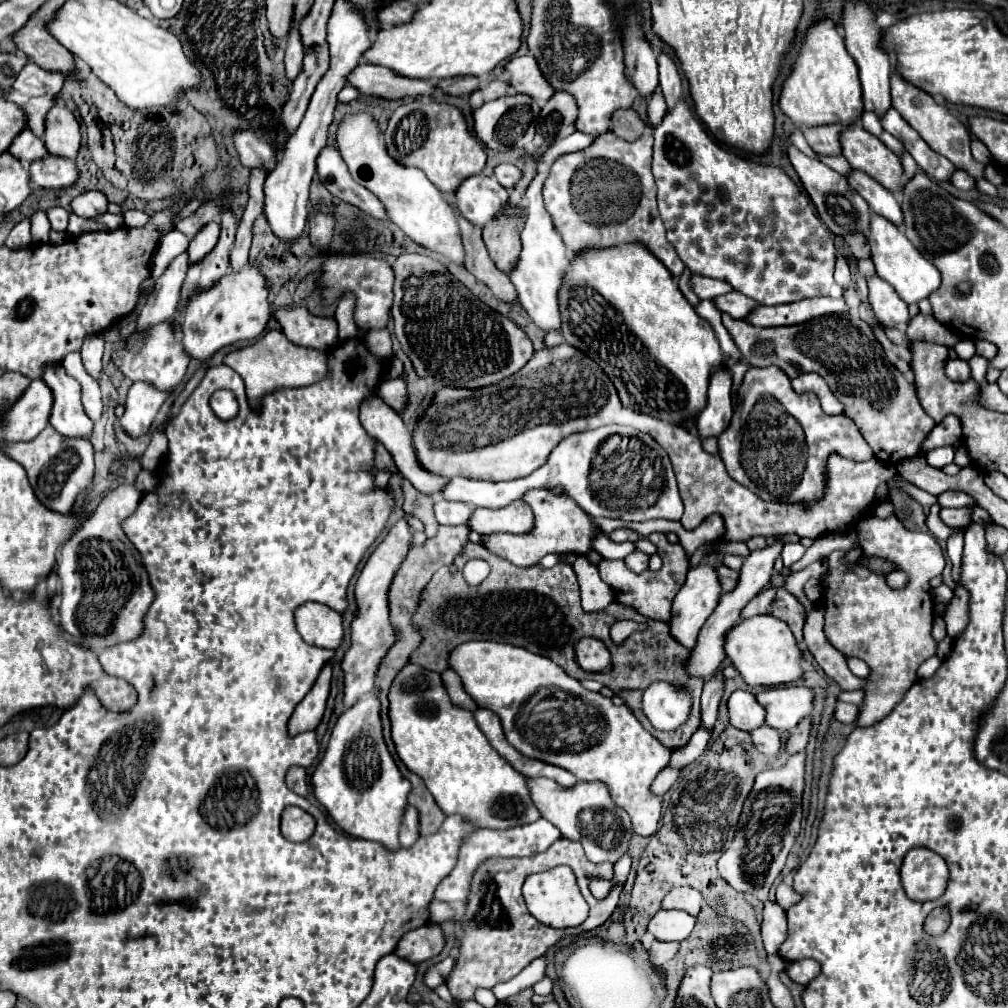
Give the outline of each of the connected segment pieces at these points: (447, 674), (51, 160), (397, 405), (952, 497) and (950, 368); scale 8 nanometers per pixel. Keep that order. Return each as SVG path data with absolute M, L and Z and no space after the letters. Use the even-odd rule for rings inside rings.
M449 668L449 670L445 670L445 672L441 674L441 678L443 678L445 686L447 686L447 692L449 692L453 704L459 704L459 706L463 706L463 708L467 708L467 710L471 710L471 712L477 708L477 704L473 702L473 698L471 698L469 694L465 694L465 688L463 688L461 678L457 676L457 672L453 672L453 670Z
M53 154L33 162L29 166L29 172L31 172L31 182L43 188L67 188L75 184L79 178L79 170L73 160Z
M399 374L397 378L389 378L383 380L377 388L379 398L391 406L397 414L401 414L409 402L409 390L407 390L407 380L403 378L403 374Z
M949 490L949 492L943 492L939 496L939 504L941 506L947 506L947 508L961 508L961 506L967 506L967 504L973 504L973 498L965 492L957 492L957 490Z
M949 358L945 364L945 372L947 372L947 378L953 382L965 382L971 378L969 364L965 360L959 360L959 358L955 358L955 360Z

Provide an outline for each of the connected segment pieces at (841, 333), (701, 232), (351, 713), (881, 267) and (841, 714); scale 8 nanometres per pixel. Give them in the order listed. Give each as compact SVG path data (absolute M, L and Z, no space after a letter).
M723 314L723 326L731 334L743 360L751 362L751 366L779 366L789 378L803 372L821 374L829 388L839 392L839 400L845 404L845 416L859 426L875 456L889 466L917 456L921 442L935 426L933 418L927 416L917 402L913 384L885 358L873 330L861 318L853 318L851 314L827 314L795 326L759 328L747 320L735 320Z
M681 98L661 120L661 124L657 124L655 128L655 146L653 146L653 176L655 176L655 184L657 184L657 202L659 202L659 212L661 218L665 222L667 228L667 240L675 246L679 258L683 260L685 266L689 266L695 274L701 276L709 276L709 278L719 278L729 282L737 292L753 298L755 302L763 304L763 306L775 306L775 304L789 304L789 302L797 302L803 298L811 298L811 296L827 296L831 292L833 286L833 264L835 264L835 246L833 240L829 236L829 230L825 228L825 224L819 220L819 216L815 214L815 208L809 200L809 196L777 166L771 164L759 164L753 158L743 158L727 148L721 148L717 140L713 140L707 130L703 128L701 120L691 112L689 104Z
M377 688L341 714L333 728L329 748L311 776L311 784L317 802L345 834L381 842L387 848L399 848L397 834L411 782L403 778L387 750Z
M871 212L867 240L871 246L871 258L875 262L877 274L883 280L887 280L907 304L917 304L921 298L927 298L933 290L939 288L941 284L939 270L921 256L921 252L907 240L903 230L899 230L899 226L893 226L883 216L877 216Z
M837 704L837 710L835 710L835 718L843 724L851 724L857 720L859 716L859 710L861 706L845 706L845 704Z

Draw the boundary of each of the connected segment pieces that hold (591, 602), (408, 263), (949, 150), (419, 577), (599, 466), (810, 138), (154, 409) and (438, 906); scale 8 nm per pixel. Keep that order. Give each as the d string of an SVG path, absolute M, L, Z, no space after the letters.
M559 554L561 562L571 564L573 572L577 572L577 582L581 588L581 606L585 612L599 612L607 608L615 598L615 592L599 580L597 566L589 562L581 554Z
M403 254L395 260L393 272L395 336L423 380L439 386L487 386L521 370L533 356L527 334L477 300L441 262L423 254Z
M897 72L891 74L891 104L893 108L899 110L899 114L921 134L921 138L941 156L945 156L947 160L951 160L955 164L955 168L961 168L965 172L969 172L974 179L982 178L985 165L977 162L971 156L969 150L969 132L967 128L947 112L945 106L939 106L931 94L923 92L921 88L905 82Z
M439 526L439 532L435 538L427 538L425 546L417 548L413 546L409 556L405 558L403 566L399 568L397 576L393 578L393 584L389 588L389 608L391 608L391 624L397 630L397 642L395 646L389 650L389 654L385 656L385 660L381 662L379 674L377 674L377 686L381 688L381 704L383 704L383 716L387 712L387 692L391 688L393 678L397 676L397 672L401 672L401 668L405 664L409 664L409 656L413 654L413 650L421 644L423 636L421 632L415 628L413 624L413 614L417 612L417 604L421 598L421 592L425 590L425 584L431 580L431 576L441 568L441 566L451 566L453 558L463 552L465 544L469 542L469 526Z
M601 426L597 430L571 434L551 452L545 466L521 480L481 482L453 478L441 496L479 508L505 508L511 502L521 500L531 488L559 488L595 518L601 516L619 518L625 522L645 522L633 518L679 520L683 514L683 502L677 492L677 482L667 452L649 434L643 434L631 426Z
M841 124L813 126L813 128L803 128L803 136L817 154L835 156L835 154L841 154L841 144L839 144L841 130L843 130Z
M135 382L127 394L125 414L121 416L121 424L129 436L137 438L149 432L155 414L159 412L161 404L171 396L171 392L161 392L145 382Z
M433 900L431 904L431 922L447 922L447 920L455 920L455 910L445 904L445 902L439 902L439 900Z

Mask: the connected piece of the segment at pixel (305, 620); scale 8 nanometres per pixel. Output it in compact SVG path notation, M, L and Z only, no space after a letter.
M305 602L295 610L297 630L305 642L319 648L339 648L345 638L339 612L317 602Z

